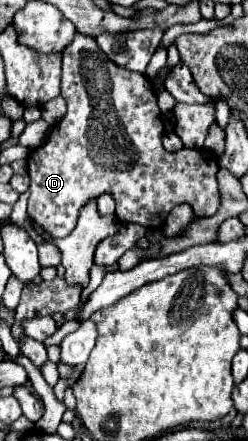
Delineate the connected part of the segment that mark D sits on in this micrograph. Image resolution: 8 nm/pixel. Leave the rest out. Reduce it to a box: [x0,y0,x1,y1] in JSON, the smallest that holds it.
[26,34,220,238]

